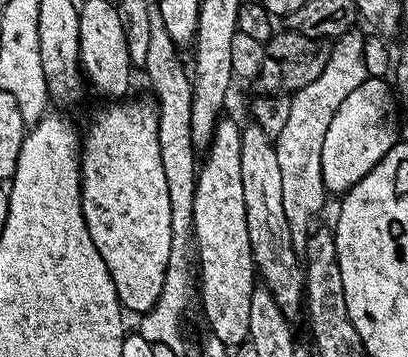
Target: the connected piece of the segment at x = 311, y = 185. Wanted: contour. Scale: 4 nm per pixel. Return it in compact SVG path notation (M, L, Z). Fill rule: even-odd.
M359 31L334 38L325 71L321 71L309 87L301 87L293 94L289 119L281 135L274 138L277 164L281 170L281 200L296 251L306 250L308 236L316 224L315 216L323 209L323 197L328 196L321 171L321 146L325 144L325 131L329 131L329 123L333 123L333 115L337 115L337 107L345 103L349 91L361 87L367 78L363 39L364 34Z

